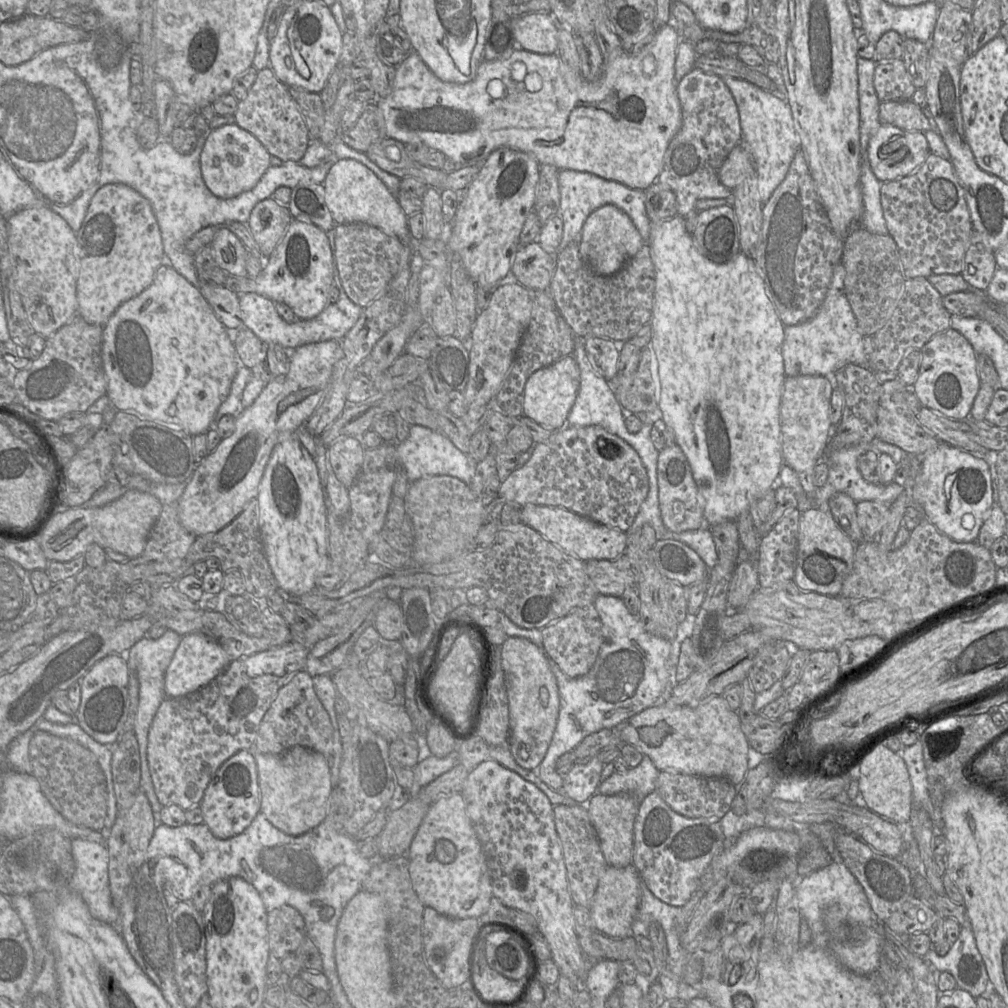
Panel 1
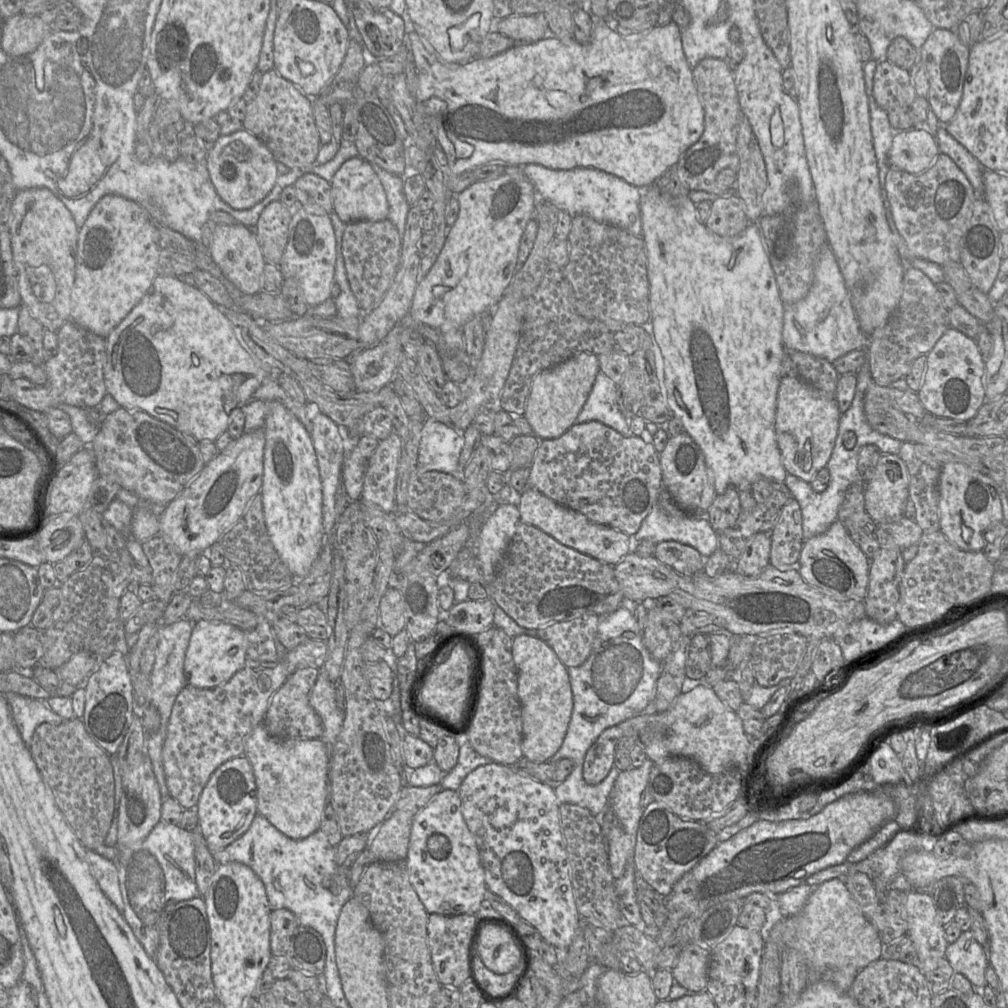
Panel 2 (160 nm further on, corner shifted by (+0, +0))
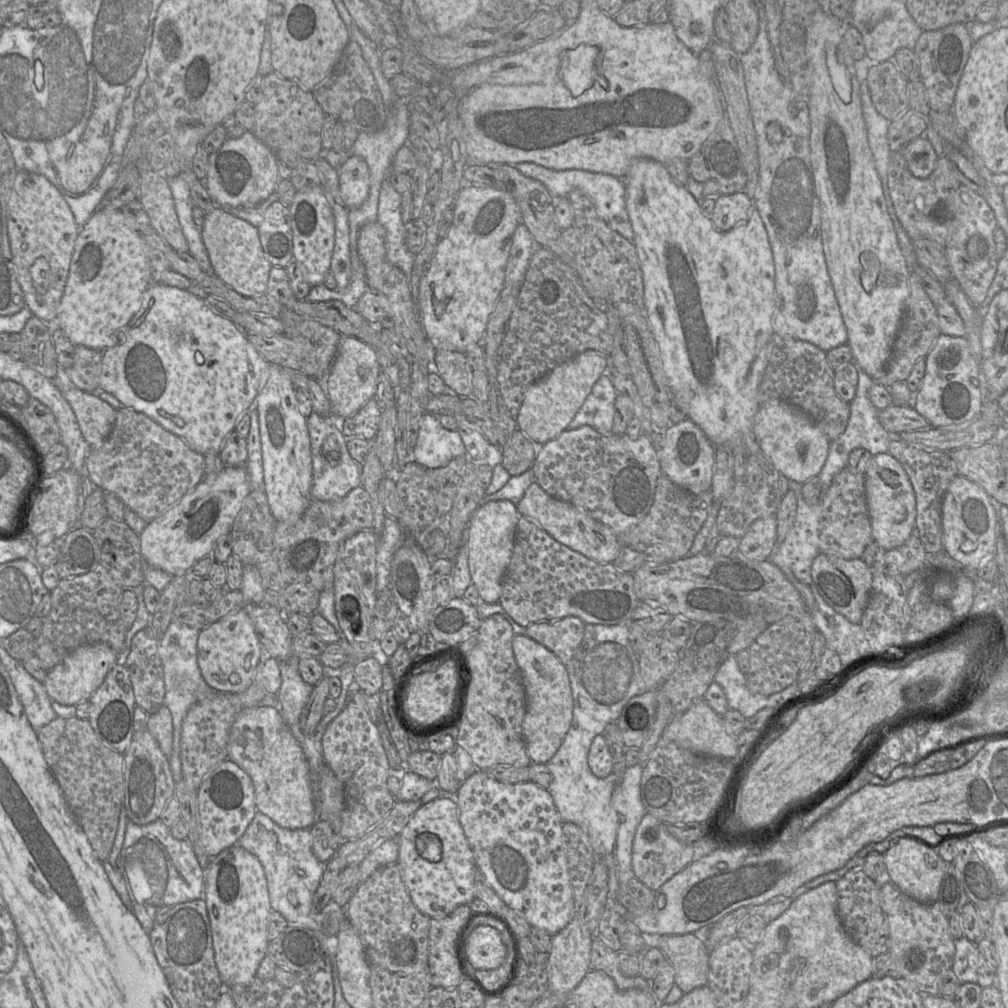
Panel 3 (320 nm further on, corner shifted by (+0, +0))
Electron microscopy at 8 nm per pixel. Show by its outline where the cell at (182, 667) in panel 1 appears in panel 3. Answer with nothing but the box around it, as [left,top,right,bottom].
[197,607,260,693]

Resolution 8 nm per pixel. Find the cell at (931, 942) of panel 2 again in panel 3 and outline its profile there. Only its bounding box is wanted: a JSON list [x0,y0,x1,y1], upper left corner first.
[880,883,955,995]

